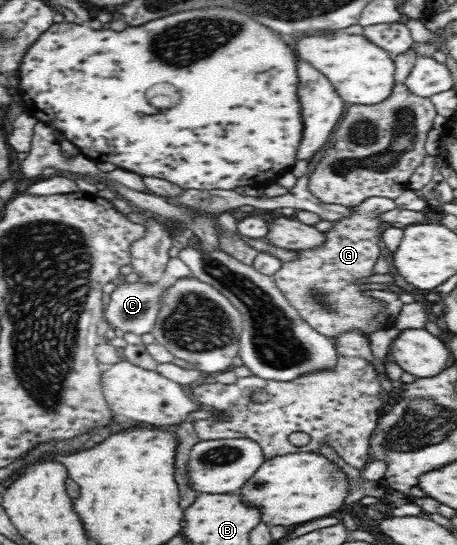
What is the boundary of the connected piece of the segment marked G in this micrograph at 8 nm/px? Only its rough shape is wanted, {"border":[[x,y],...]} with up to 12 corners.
{"border":[[368,198],[319,249],[272,277],[310,327],[333,341],[381,328],[384,303],[353,284],[381,255]]}

